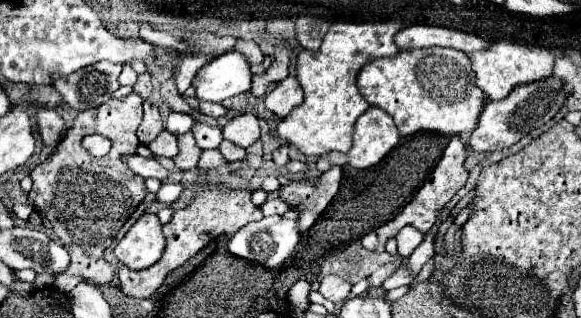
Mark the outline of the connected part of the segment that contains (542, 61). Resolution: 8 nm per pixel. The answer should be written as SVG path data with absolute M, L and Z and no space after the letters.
M489 38L485 50L477 50L477 52L469 54L469 60L471 60L473 72L477 76L477 86L485 92L485 96L489 100L501 100L517 84L547 78L553 72L555 54L549 48L537 46L537 44L517 44L517 42L509 42L505 38L501 38L501 40Z

